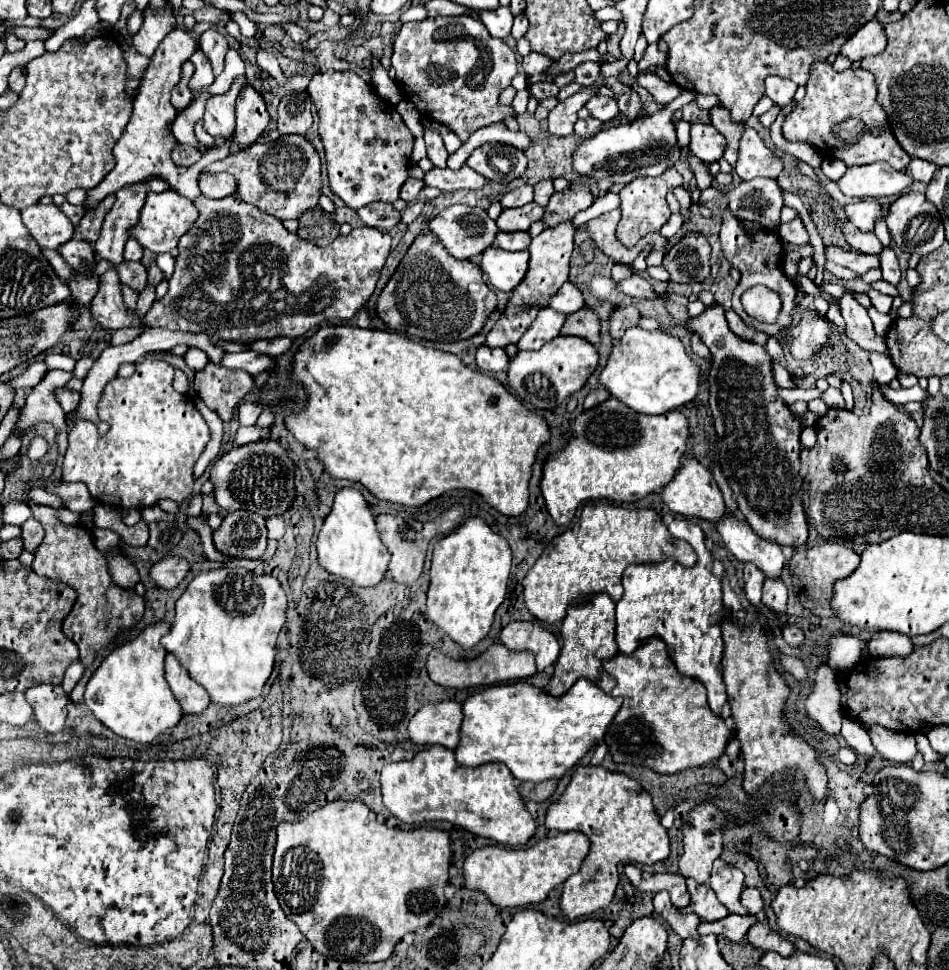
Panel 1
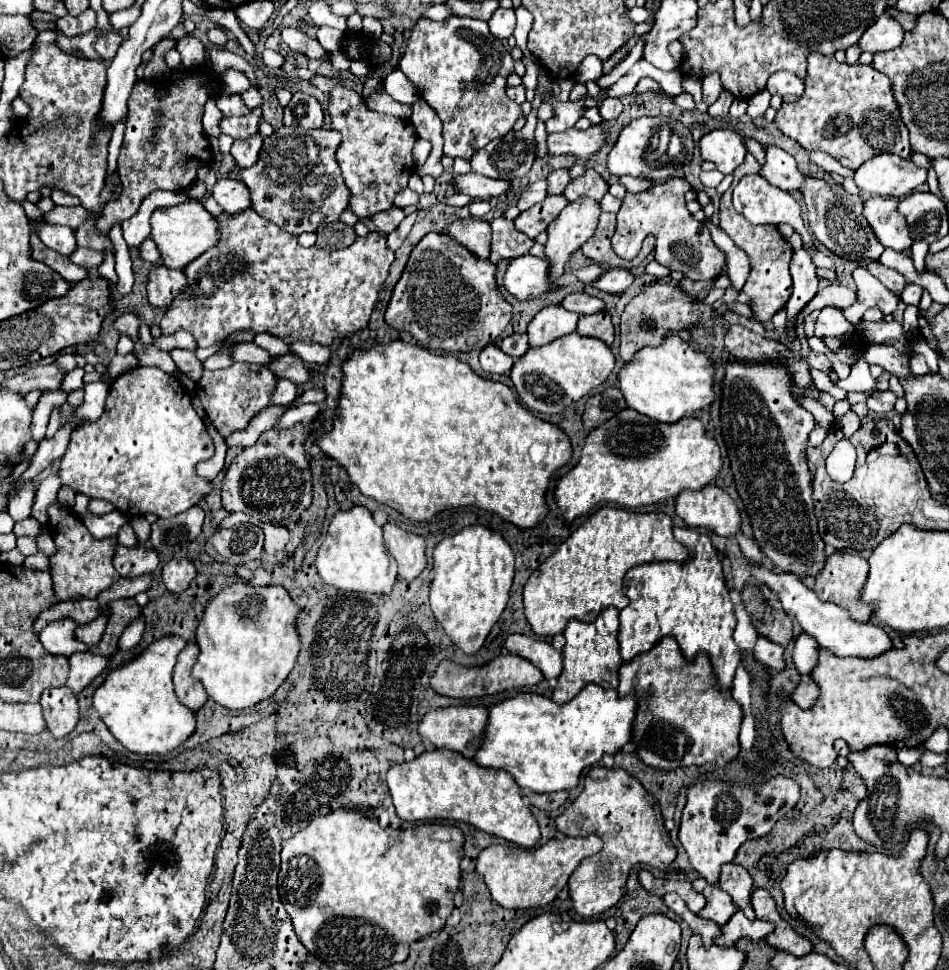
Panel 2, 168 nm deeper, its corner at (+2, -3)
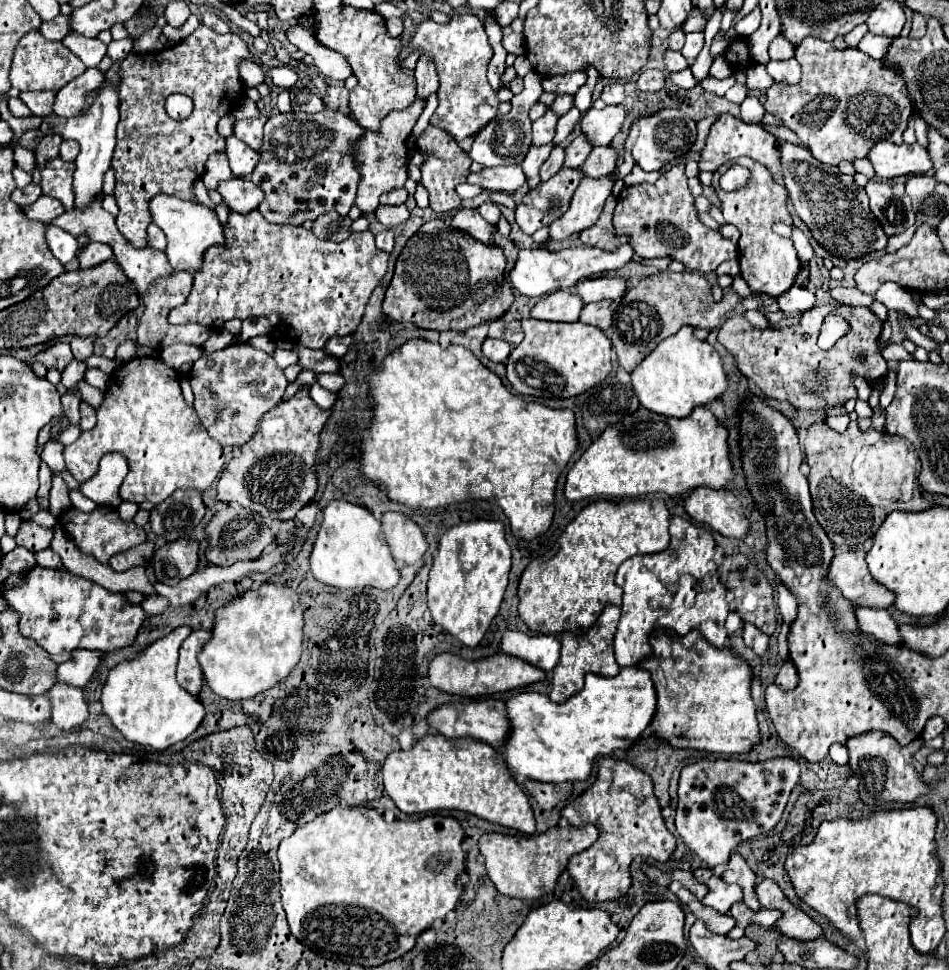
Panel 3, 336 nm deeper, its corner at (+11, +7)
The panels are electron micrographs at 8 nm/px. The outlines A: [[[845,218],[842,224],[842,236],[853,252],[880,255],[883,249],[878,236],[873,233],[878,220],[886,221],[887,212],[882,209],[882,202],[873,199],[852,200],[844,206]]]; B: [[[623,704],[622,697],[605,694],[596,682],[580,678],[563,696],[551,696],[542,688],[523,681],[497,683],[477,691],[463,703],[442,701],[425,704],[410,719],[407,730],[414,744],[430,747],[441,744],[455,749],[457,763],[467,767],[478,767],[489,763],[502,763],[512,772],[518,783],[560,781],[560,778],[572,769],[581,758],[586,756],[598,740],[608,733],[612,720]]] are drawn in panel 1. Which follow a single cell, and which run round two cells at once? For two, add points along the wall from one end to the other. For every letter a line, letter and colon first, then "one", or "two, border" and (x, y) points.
A: two, border (846, 219), (849, 219), (862, 231), (872, 233)
B: two, border (461, 703), (463, 717), (459, 729), (459, 742), (455, 748)

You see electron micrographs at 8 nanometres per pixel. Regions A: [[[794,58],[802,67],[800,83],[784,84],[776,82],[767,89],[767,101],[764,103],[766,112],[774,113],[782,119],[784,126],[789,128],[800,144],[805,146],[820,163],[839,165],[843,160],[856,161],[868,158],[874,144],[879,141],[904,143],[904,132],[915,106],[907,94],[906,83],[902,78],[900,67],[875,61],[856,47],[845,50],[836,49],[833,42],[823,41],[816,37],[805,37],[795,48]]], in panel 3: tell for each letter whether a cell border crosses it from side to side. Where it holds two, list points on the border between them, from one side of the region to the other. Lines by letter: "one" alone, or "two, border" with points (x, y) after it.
A: one

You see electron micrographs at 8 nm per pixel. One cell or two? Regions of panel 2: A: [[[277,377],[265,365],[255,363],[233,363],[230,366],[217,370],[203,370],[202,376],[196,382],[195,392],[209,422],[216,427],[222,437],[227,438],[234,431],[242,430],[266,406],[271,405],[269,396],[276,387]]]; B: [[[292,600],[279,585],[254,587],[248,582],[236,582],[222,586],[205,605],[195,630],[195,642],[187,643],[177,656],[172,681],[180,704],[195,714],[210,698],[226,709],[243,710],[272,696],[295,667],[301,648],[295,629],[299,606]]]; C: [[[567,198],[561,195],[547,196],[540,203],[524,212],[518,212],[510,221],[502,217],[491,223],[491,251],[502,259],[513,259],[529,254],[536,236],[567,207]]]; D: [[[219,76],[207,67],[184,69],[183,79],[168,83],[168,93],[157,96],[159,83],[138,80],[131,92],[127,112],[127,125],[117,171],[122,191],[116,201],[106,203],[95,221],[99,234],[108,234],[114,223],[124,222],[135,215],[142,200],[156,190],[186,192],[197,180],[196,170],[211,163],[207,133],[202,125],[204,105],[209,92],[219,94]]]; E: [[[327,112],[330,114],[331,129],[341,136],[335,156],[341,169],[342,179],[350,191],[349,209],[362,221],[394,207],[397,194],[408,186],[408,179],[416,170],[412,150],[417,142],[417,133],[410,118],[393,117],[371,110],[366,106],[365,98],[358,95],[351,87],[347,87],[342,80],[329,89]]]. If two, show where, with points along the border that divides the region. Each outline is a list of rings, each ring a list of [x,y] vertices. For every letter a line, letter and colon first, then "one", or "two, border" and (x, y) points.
A: one
B: two, border (194, 643), (198, 647), (198, 652), (190, 674), (203, 687), (208, 698)
C: two, border (513, 221), (513, 225), (518, 230), (533, 240)
D: one
E: one

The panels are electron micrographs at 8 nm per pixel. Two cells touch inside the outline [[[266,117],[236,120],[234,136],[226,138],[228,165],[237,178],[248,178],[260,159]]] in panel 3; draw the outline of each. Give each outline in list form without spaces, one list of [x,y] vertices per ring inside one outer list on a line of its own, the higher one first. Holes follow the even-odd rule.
[[[257,117],[256,119],[244,119],[242,121],[236,120],[234,126],[234,137],[237,137],[246,146],[251,147],[253,151],[260,152],[263,144],[264,126],[266,117]]]
[[[237,137],[226,138],[226,156],[228,165],[237,178],[248,178],[255,170],[260,159],[260,152],[253,151]]]

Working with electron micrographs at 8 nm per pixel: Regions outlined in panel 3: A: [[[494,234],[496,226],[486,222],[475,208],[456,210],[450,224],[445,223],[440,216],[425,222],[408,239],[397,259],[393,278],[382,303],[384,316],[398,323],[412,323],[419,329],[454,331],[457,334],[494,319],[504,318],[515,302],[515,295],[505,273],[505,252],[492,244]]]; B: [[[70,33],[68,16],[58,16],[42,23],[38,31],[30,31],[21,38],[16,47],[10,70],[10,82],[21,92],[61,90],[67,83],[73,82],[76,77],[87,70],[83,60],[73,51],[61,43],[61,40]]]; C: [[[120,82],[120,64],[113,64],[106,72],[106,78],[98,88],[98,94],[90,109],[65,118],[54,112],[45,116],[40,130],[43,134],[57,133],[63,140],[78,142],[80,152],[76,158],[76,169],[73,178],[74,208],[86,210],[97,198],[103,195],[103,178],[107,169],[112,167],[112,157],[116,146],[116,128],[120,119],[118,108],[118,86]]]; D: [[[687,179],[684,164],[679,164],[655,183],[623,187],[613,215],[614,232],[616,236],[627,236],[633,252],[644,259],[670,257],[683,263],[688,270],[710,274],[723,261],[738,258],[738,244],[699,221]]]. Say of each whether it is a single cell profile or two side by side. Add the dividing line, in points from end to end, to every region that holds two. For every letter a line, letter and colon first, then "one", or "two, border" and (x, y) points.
A: two, border (450, 225), (456, 229), (463, 230), (481, 242), (491, 244)
B: two, border (38, 30), (46, 38), (60, 42)
C: one
D: one

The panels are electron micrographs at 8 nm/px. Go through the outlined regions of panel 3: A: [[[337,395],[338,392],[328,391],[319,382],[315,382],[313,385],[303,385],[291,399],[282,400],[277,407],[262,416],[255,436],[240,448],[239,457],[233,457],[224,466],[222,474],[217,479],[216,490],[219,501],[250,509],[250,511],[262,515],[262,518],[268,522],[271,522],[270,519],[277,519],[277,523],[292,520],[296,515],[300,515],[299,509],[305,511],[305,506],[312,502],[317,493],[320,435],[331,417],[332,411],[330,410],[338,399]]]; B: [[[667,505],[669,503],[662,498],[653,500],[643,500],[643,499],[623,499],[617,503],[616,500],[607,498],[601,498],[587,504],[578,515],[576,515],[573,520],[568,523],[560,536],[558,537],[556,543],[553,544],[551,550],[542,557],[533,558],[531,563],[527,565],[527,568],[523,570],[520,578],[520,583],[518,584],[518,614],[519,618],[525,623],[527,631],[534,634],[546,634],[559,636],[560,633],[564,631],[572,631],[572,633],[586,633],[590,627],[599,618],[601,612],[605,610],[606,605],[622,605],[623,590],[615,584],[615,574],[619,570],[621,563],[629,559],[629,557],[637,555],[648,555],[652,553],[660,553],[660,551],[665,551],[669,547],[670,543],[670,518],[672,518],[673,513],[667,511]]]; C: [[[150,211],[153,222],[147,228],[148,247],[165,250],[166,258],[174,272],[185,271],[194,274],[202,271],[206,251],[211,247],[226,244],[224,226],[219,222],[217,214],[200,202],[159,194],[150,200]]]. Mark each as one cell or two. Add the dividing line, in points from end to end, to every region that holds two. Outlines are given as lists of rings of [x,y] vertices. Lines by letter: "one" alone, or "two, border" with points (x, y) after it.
A: two, border (311, 385), (309, 396), (318, 406), (329, 410)
B: one
C: two, border (153, 222), (164, 233), (165, 249)

